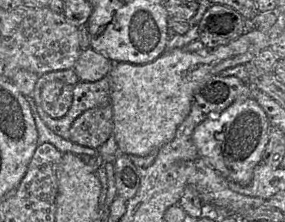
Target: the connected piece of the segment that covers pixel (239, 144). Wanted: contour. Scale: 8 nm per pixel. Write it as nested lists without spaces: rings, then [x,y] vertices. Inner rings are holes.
[[[253,98],[237,100],[219,115],[206,118],[192,133],[198,155],[223,177],[241,186],[247,186],[254,168],[262,162],[262,154],[268,143],[269,120]]]

